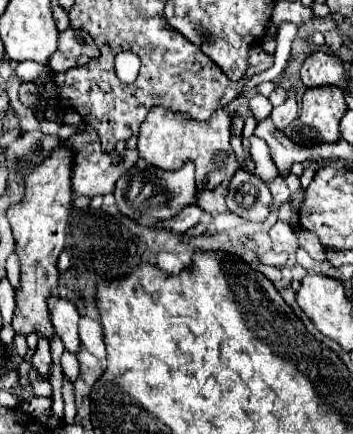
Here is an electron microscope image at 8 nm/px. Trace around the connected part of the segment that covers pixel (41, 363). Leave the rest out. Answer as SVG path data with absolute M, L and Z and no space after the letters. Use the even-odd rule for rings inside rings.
M38 335L38 349L30 361L30 365L40 373L40 377L44 381L48 381L48 375L50 375L50 365L52 365L52 359L50 359L50 343L48 339L44 339L42 335Z

